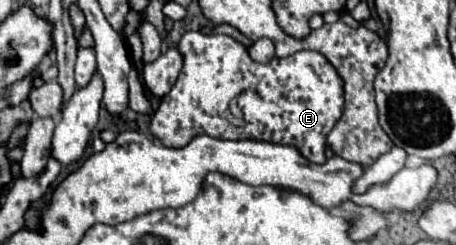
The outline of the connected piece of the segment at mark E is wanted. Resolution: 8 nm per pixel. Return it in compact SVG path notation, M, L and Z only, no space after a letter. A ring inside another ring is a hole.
M186 32L178 42L178 50L184 58L182 72L172 86L172 90L160 100L160 106L152 118L152 134L168 148L184 148L194 136L206 134L220 140L264 140L274 144L294 146L306 160L314 164L326 162L324 148L326 136L332 126L340 120L344 108L344 84L336 74L334 66L320 54L312 50L302 50L286 58L272 58L268 64L258 64L248 56L246 46L238 44L234 38L224 34L202 34ZM236 98L242 110L242 120L232 116L230 102Z

